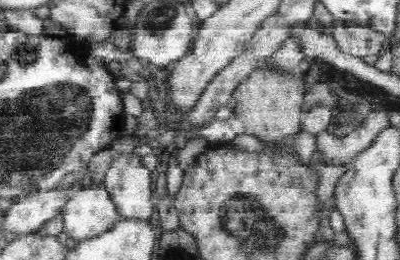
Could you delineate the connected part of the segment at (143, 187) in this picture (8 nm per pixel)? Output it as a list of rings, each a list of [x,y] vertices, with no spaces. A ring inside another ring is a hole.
[[[121,155],[111,161],[104,189],[120,218],[149,221],[156,205],[150,174],[133,155]]]

